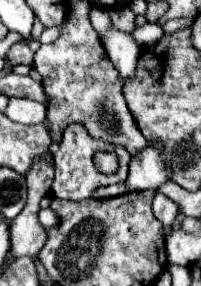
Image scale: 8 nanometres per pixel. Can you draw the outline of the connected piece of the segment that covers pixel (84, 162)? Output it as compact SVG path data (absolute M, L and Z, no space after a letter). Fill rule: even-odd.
M79 124L67 126L65 138L63 138L63 142L61 142L59 150L57 150L57 176L55 176L55 180L53 180L53 196L63 198L63 200L85 200L85 198L89 198L91 192L93 192L95 188L99 188L99 186L109 186L109 184L123 182L123 180L127 178L127 170L129 170L131 156L127 154L127 150L123 150L121 146L119 146L119 150L117 150L117 148L109 150L109 148L111 148L111 144L105 144L105 142L101 142L101 140L91 138L91 136L87 134L87 130L83 130L83 126L79 126ZM97 150L99 150L99 152L101 152L101 150L107 150L107 152L111 152L111 154L117 156L117 160L119 160L119 170L117 170L115 174L109 174L109 176L107 176L107 174L97 172L97 166L95 166L95 162L93 162L93 156L97 154Z

